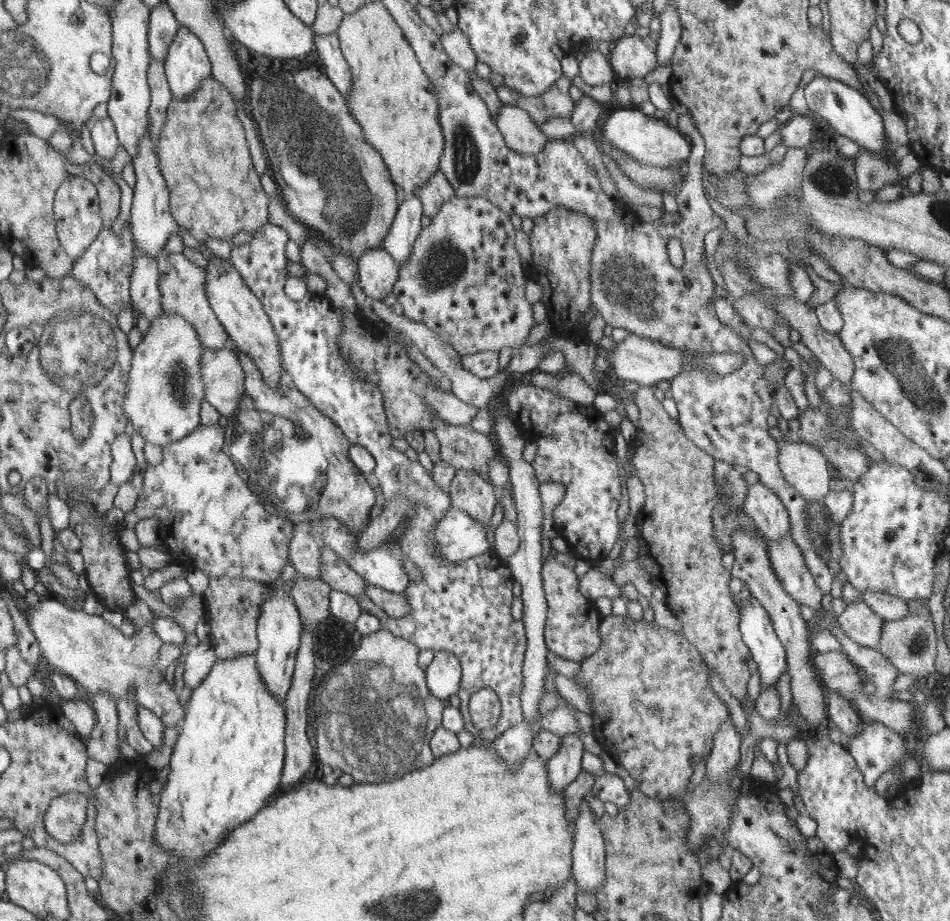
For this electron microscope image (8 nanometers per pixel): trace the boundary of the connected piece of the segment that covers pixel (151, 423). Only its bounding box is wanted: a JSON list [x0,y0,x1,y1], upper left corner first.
[123,309,206,447]

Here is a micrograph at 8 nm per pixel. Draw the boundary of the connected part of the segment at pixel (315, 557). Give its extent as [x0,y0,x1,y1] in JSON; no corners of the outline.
[290,525,321,578]

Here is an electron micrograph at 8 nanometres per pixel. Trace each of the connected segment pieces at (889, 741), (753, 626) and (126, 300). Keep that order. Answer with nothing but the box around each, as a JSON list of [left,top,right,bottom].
[[845,720,924,788],[739,596,787,687],[70,221,135,318]]

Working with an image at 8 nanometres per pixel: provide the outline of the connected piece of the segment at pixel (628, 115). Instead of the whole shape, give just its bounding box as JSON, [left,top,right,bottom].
[603,108,690,167]

